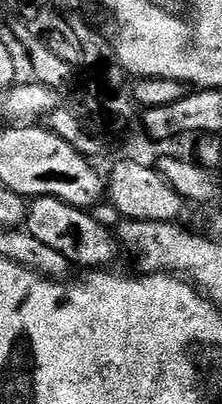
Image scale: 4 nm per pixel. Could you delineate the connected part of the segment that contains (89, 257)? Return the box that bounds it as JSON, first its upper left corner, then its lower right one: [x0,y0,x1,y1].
[26,196,118,270]

